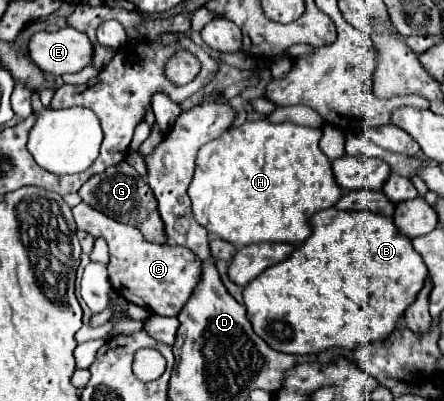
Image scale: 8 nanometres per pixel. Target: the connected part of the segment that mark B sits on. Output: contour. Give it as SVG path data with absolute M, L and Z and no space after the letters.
M337 208L321 210L321 212L317 212L311 218L311 226L313 226L313 234L309 236L309 240L305 240L303 244L299 244L287 260L283 260L283 262L279 262L279 264L275 264L271 268L267 268L255 280L251 280L251 284L245 286L245 290L243 290L243 302L245 302L247 318L251 320L255 334L261 336L273 350L287 352L287 354L313 354L313 352L323 352L323 350L329 350L329 348L355 350L359 346L369 344L369 342L377 342L377 340L383 340L385 336L389 336L389 332L393 332L393 328L395 328L395 322L403 316L403 312L407 310L407 306L413 304L415 296L419 294L419 290L423 288L423 282L427 278L427 268L425 268L421 256L413 250L411 240L397 230L397 226L393 224L391 218L377 216L377 214L367 211L337 210Z

